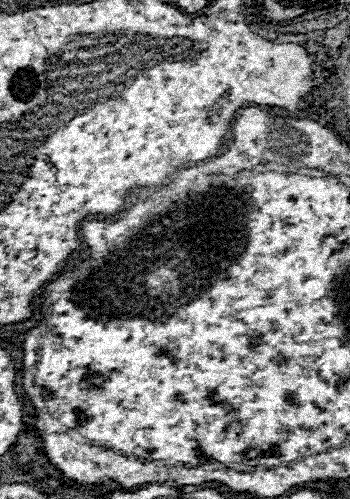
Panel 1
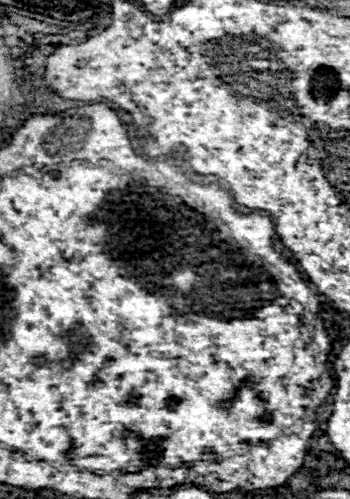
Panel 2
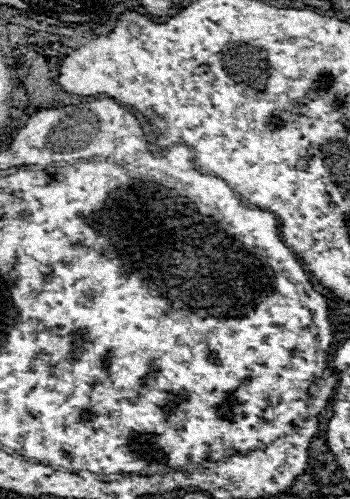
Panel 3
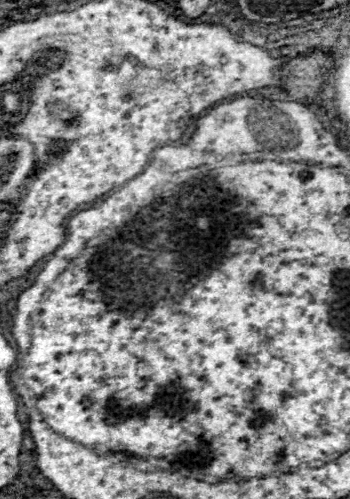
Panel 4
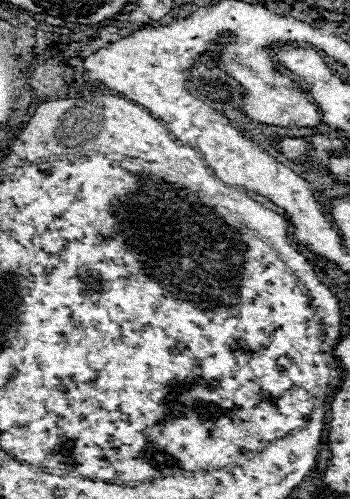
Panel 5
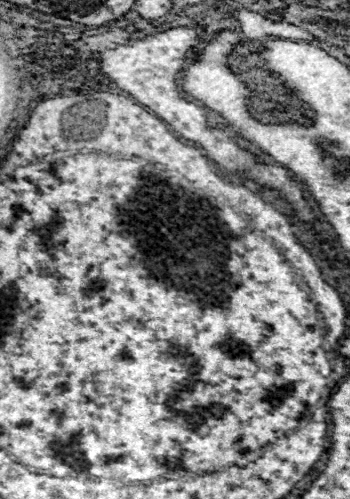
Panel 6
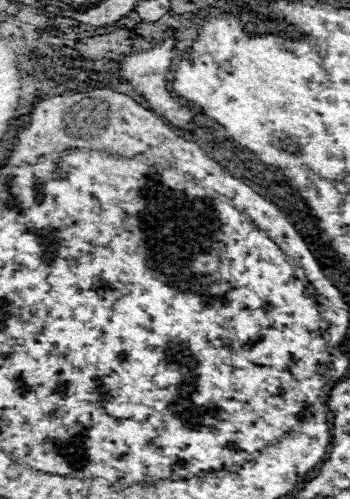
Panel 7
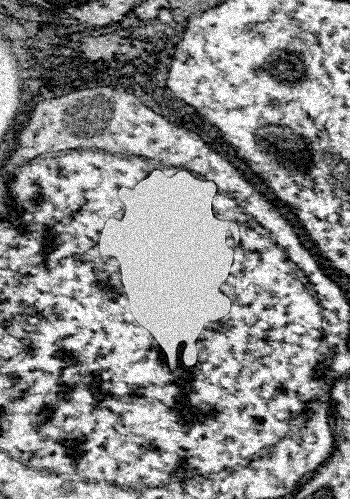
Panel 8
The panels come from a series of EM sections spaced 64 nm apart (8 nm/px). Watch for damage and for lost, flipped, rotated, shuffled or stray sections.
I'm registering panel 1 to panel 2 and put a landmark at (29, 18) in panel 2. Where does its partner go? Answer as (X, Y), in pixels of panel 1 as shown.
(320, 18)

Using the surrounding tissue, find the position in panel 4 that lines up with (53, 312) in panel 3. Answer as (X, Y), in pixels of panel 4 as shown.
(296, 312)

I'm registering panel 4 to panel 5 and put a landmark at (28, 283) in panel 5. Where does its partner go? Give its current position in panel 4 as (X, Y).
(321, 283)

